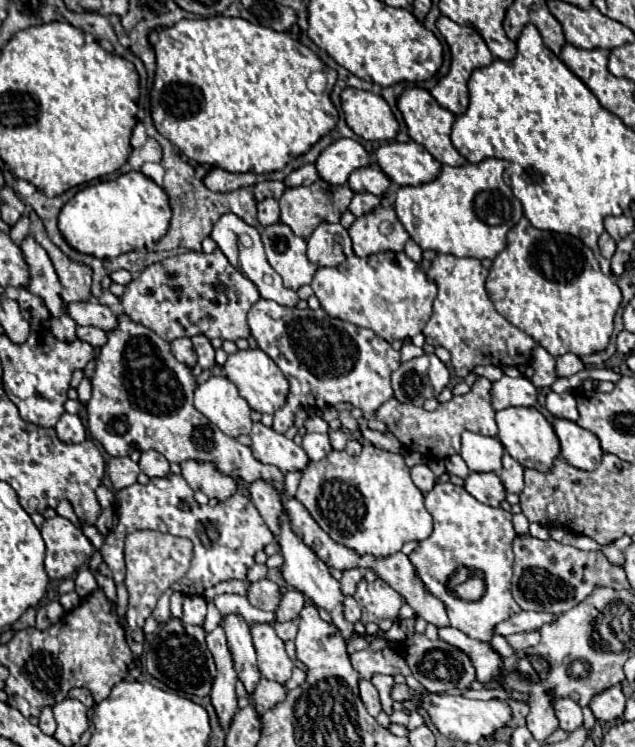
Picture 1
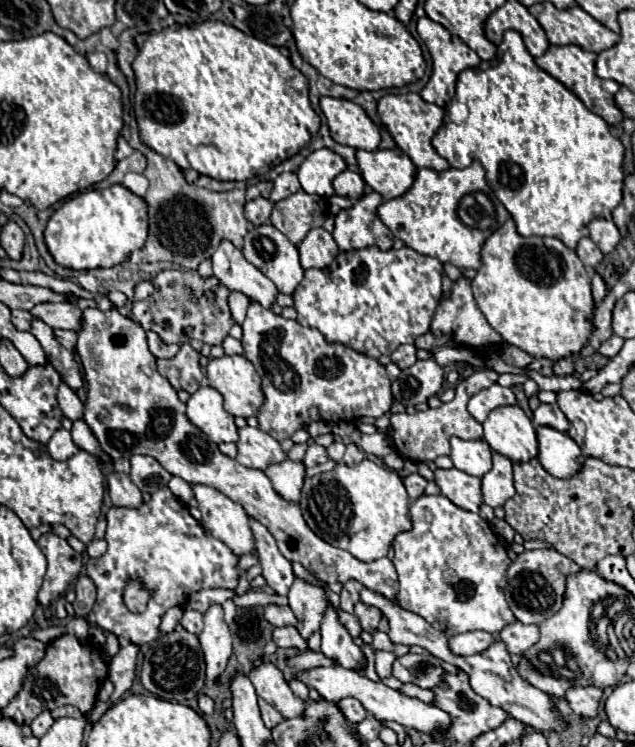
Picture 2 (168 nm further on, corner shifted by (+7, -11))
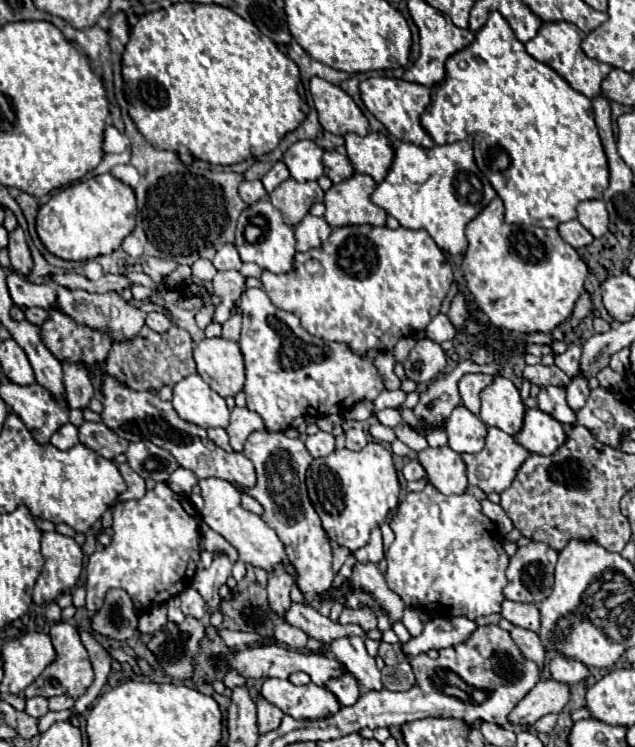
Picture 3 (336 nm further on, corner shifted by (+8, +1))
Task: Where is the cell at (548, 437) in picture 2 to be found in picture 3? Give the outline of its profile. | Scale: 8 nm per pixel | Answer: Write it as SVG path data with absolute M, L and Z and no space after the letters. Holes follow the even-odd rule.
M539 408L525 410L523 426L513 436L513 440L517 440L517 444L521 444L529 452L541 454L541 456L553 454L565 442L565 438L567 438L567 434L565 434L563 424L559 424L557 420L553 420L549 414L541 412Z

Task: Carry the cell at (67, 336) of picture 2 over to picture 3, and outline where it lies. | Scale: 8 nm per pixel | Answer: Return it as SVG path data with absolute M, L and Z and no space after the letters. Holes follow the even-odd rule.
M27 308L25 310L25 320L29 320L31 324L41 324L49 318L49 312L43 308Z

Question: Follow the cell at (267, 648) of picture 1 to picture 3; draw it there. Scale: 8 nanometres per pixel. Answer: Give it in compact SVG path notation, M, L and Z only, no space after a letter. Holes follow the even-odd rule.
M265 680L261 696L295 720L323 720L339 712L341 704L327 688L313 682L295 686L289 680Z

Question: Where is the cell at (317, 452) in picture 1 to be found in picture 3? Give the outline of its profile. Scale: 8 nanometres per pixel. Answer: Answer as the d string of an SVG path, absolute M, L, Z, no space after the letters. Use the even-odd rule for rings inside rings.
M317 432L317 434L307 438L305 446L307 446L307 450L309 450L309 454L313 458L327 456L327 454L331 454L335 450L335 436L329 434L329 432Z

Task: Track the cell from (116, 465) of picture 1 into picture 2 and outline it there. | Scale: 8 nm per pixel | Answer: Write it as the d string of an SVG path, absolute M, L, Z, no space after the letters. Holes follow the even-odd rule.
M112 472L108 478L108 494L114 506L140 506L142 504L142 494L140 490L132 484L128 474L122 472Z

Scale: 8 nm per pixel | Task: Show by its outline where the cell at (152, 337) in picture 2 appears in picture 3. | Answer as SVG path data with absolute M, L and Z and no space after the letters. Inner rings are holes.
M149 312L147 318L145 318L145 324L147 324L151 330L163 334L163 332L167 332L167 330L171 328L173 322L171 322L163 312Z

